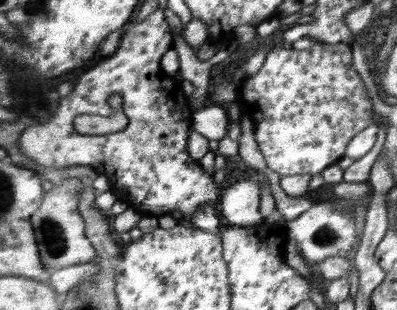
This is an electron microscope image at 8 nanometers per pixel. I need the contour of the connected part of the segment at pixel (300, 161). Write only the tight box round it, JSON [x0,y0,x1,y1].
[236,42,373,176]

